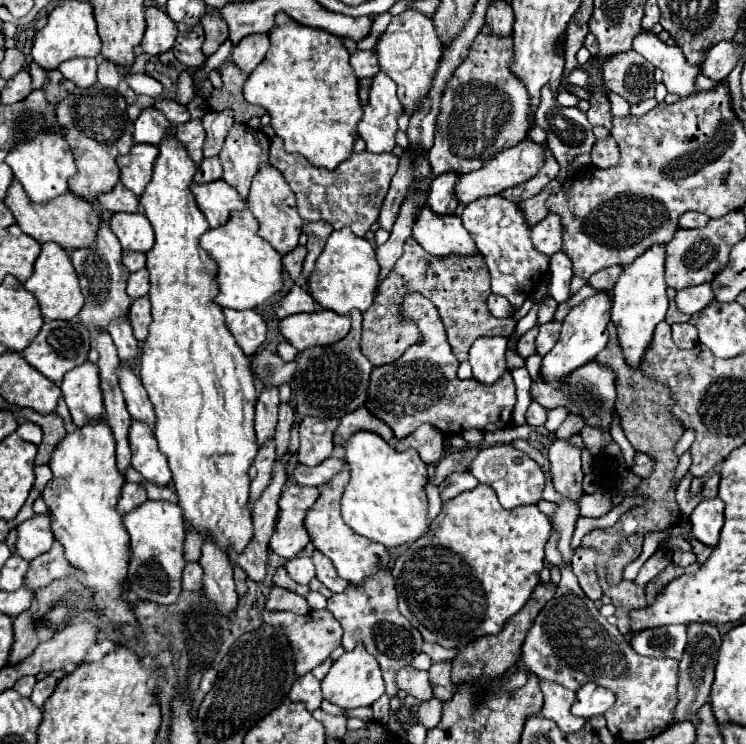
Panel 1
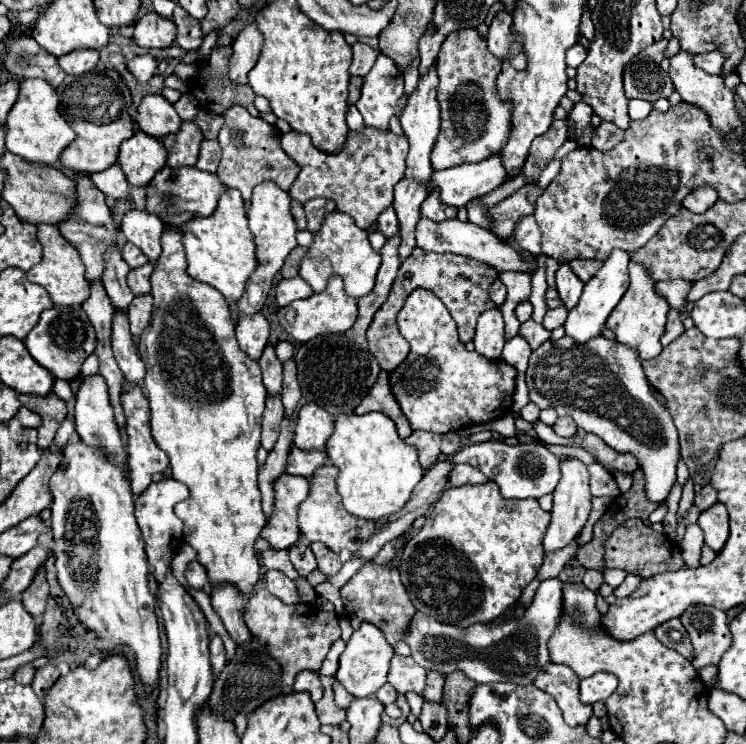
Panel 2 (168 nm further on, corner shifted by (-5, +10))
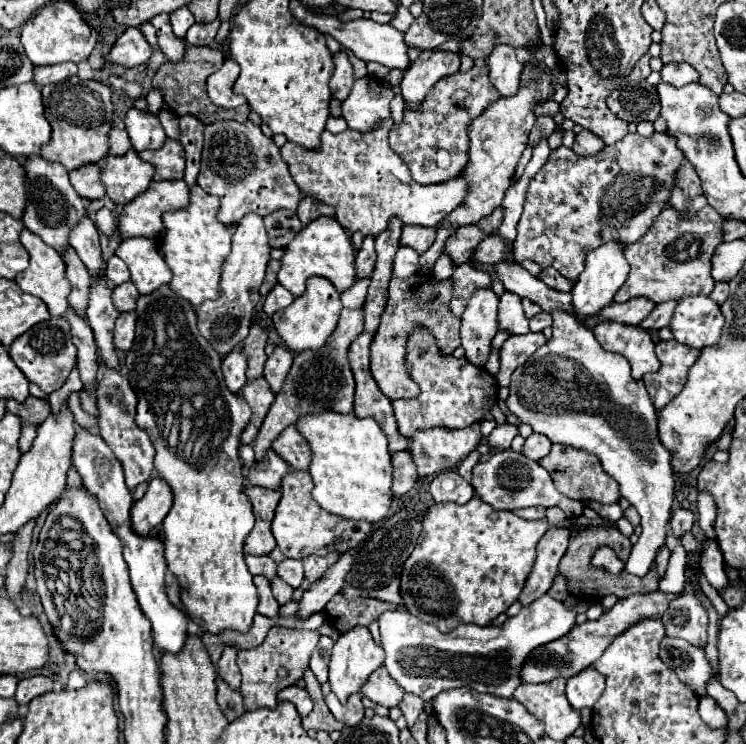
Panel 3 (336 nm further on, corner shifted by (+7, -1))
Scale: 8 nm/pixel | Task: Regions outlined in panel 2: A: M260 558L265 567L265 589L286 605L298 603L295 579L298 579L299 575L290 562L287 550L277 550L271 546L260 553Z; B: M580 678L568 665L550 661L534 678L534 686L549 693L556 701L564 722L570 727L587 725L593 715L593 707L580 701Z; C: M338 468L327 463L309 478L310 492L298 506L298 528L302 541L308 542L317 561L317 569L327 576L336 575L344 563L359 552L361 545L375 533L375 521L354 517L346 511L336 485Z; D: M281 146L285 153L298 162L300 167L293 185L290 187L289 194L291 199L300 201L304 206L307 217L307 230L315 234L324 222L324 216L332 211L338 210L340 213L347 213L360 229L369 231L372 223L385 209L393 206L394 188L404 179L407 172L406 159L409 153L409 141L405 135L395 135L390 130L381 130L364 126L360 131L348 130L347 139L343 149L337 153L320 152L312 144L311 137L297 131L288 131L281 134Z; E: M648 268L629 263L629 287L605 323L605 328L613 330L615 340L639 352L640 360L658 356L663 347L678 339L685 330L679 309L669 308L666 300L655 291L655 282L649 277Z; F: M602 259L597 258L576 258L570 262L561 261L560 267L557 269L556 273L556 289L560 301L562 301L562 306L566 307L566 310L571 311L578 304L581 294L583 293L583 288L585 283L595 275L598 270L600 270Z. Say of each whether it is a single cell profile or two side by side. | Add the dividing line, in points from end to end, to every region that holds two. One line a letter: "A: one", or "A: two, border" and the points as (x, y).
A: two, border (265, 570), (281, 570), (294, 580)
B: one
C: two, border (310, 544), (314, 541), (319, 541), (333, 550), (338, 551), (346, 548), (353, 553)
D: two, border (303, 204), (315, 196), (322, 196), (331, 199), (335, 203), (336, 209)
E: two, border (669, 308), (665, 315), (664, 331), (659, 337), (659, 343), (662, 347)
F: two, border (567, 262), (569, 268), (584, 284)

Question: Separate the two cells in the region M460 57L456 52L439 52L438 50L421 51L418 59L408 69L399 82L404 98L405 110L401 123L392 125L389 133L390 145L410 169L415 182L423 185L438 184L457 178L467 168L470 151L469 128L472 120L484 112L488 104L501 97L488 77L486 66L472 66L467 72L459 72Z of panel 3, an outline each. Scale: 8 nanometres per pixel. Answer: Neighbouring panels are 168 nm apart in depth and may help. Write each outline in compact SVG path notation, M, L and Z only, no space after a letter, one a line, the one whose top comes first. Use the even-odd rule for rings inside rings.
M438 50L421 51L418 59L408 69L399 82L405 109L418 110L424 99L441 78L456 74L460 68L460 57L456 52Z
M472 66L467 72L458 71L441 78L418 110L405 109L402 122L392 125L390 145L408 166L415 182L438 184L463 175L469 160L470 124L489 103L501 97L488 74L486 66Z

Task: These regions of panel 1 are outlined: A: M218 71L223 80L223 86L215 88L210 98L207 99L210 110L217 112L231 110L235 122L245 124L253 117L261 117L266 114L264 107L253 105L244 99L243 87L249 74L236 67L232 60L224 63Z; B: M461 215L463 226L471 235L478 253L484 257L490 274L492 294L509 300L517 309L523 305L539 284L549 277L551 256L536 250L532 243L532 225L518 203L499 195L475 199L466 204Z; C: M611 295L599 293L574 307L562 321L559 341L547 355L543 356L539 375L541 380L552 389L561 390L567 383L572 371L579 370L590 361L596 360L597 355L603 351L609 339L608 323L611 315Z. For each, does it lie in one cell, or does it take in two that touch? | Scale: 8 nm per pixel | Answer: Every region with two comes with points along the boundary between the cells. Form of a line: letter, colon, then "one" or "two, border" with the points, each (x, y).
A: one
B: one
C: one

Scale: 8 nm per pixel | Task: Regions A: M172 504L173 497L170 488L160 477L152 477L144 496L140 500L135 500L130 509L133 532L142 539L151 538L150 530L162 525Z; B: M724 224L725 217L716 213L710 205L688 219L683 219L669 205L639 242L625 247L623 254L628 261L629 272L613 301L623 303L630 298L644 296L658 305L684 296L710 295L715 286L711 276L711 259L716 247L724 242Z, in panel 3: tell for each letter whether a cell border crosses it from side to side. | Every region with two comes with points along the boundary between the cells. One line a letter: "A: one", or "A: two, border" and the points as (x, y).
A: one
B: one

